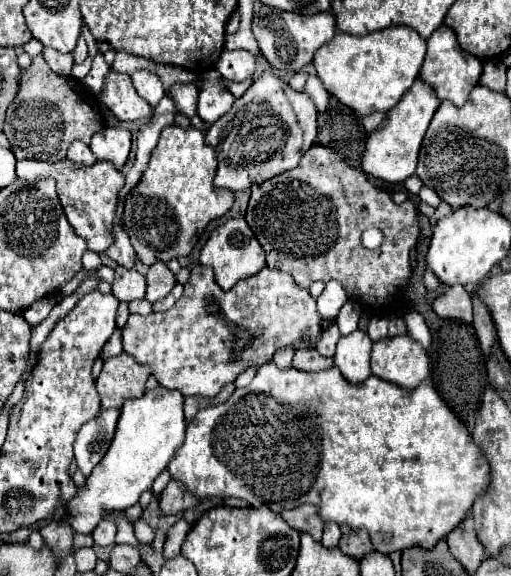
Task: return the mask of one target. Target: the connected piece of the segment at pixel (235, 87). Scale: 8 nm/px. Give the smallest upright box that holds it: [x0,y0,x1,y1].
[224,80,252,98]

